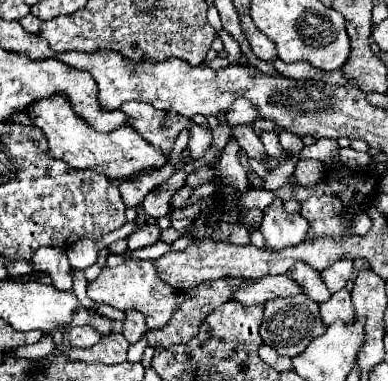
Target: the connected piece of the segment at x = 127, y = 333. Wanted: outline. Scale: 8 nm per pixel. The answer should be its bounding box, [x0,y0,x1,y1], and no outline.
[123,311,149,345]

